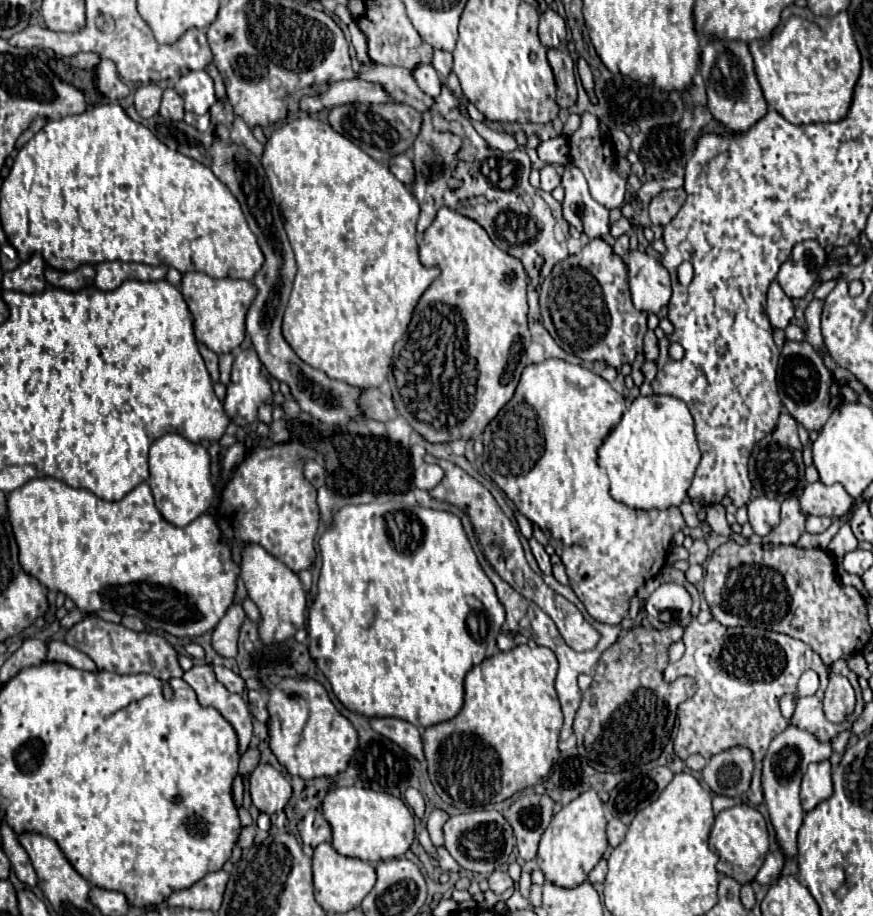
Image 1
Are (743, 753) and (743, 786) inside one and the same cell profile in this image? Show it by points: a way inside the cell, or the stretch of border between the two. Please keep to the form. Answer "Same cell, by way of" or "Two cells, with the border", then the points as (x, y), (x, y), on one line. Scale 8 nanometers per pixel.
Same cell, by way of (744, 780)

